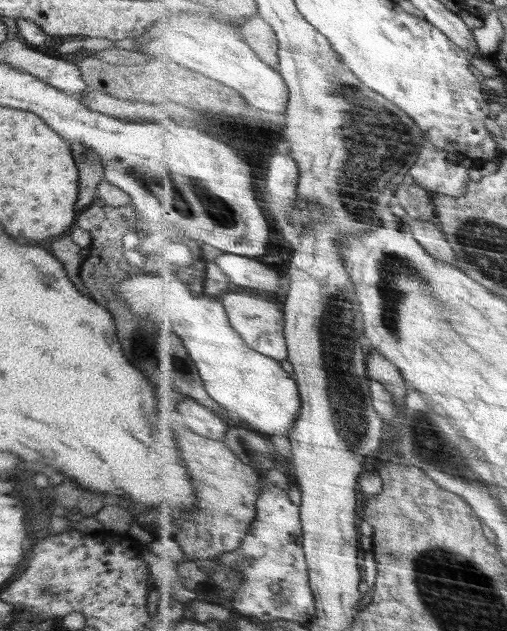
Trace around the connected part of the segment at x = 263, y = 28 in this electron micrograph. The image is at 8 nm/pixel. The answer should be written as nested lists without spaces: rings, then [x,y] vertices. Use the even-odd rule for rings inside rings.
[[[261,16],[242,22],[240,26],[245,41],[258,53],[258,56],[276,70],[281,70],[280,41],[274,27]]]

